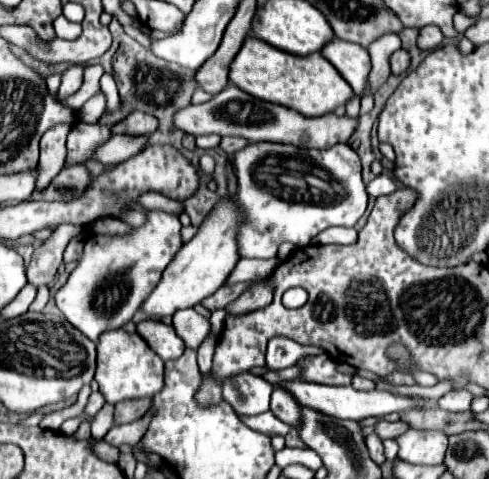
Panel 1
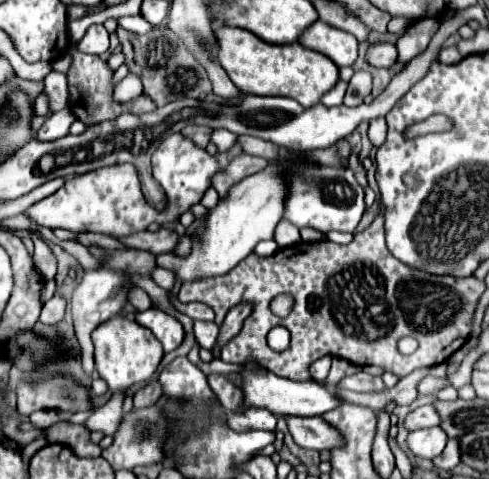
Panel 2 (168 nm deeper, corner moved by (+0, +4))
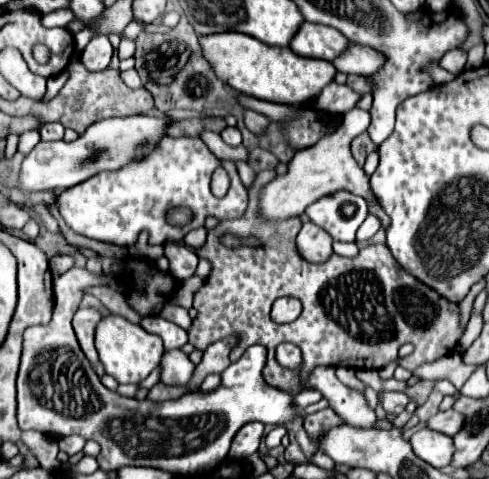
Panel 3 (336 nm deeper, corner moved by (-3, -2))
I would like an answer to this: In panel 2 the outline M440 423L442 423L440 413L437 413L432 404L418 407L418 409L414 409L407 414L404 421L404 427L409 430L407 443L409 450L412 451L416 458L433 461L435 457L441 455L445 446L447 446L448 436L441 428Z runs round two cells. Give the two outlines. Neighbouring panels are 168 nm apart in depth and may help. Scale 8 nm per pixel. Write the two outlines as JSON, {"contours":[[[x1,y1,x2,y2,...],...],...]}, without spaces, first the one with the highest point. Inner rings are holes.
{"contours":[[[426,404,407,414,404,427,411,432,417,429,440,426,440,423,442,423,440,413,437,413,434,405]],[[441,426,409,432,407,443,416,458,434,460,447,446,448,436]]]}

